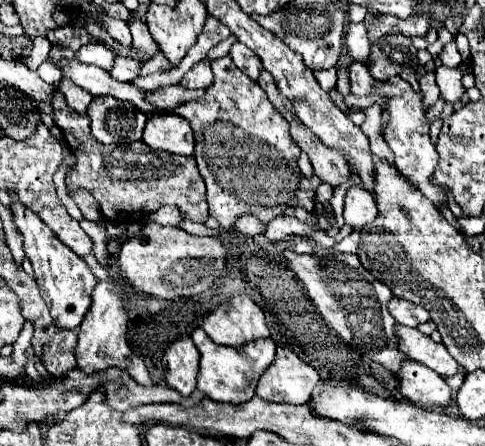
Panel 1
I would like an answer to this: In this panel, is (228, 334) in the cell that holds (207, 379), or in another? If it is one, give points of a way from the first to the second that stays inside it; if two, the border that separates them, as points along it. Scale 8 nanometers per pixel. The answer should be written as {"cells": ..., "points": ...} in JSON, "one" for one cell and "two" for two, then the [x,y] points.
{"cells":"two","points":[[199,327],[202,327],[202,330],[216,344],[221,344],[222,346],[238,347],[252,340],[269,337]]}

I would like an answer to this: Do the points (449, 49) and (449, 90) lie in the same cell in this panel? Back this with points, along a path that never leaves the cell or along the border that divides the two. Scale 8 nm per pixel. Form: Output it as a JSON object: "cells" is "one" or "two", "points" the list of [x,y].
{"cells":"two","points":[[438,64],[444,65],[448,68],[457,68],[463,66]]}

